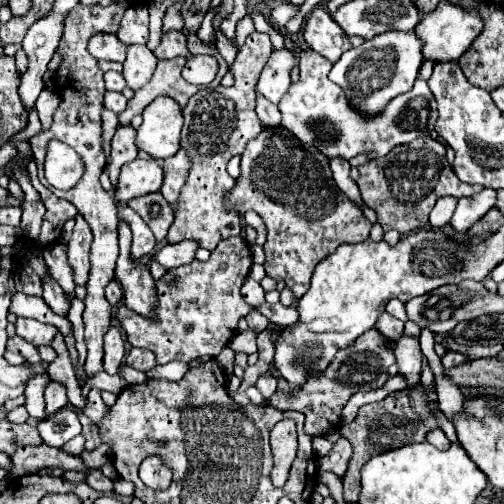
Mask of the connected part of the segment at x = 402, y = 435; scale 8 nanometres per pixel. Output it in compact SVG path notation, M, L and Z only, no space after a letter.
M418 384L410 390L398 390L394 394L388 394L382 402L366 404L358 410L358 416L354 422L340 428L340 434L350 440L352 444L352 460L348 462L348 472L344 476L344 498L346 502L356 502L360 494L360 470L368 462L368 458L400 448L404 444L420 444L426 442L426 436L432 428L438 428L438 420L434 416L434 406L430 406L426 398L426 388Z

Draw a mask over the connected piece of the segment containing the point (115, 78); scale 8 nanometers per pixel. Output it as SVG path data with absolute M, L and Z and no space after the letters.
M108 72L104 74L104 82L106 82L106 90L118 90L122 92L126 88L126 80L120 72Z

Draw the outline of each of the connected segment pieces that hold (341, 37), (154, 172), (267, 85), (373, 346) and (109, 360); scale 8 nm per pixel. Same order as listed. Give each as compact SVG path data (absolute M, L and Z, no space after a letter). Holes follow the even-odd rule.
M316 6L306 18L302 34L308 48L322 54L330 62L336 62L342 56L342 52L352 48L342 28L334 20L330 20L330 14L320 6Z
M132 160L124 164L116 186L116 202L128 202L130 198L158 192L164 182L164 170L158 160Z
M282 48L272 52L270 60L266 62L260 80L258 80L258 90L274 104L280 102L280 98L284 96L284 92L288 92L292 78L290 72L296 66L296 58L290 50Z
M376 328L364 332L364 336L360 336L350 348L344 348L336 354L336 358L332 360L332 364L318 376L310 376L306 386L296 390L292 388L286 380L282 380L282 376L270 365L270 372L278 378L278 390L276 394L268 400L274 408L278 410L298 410L306 416L306 432L310 436L326 436L328 432L332 432L334 428L338 428L340 424L340 412L346 406L346 402L350 400L352 394L360 392L360 390L378 390L386 384L388 376L388 368L396 362L396 358L392 356L392 342L378 332ZM292 392L294 396L288 398L286 394Z
M110 328L104 336L104 370L108 374L118 374L124 358L124 340L118 328Z

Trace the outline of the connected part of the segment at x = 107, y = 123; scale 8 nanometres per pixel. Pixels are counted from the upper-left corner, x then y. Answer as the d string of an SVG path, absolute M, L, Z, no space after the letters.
M102 106L102 126L104 126L104 152L108 156L108 148L110 148L110 140L116 132L116 126L118 126L118 116L108 110L106 106Z

